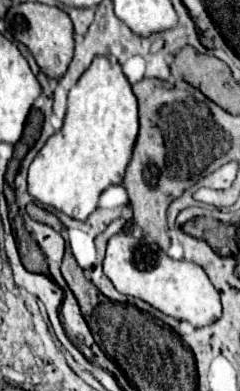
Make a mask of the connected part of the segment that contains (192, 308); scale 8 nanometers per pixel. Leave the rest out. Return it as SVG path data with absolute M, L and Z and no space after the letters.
M119 232L109 238L103 272L121 294L141 298L163 314L187 320L193 326L213 324L221 316L219 292L215 290L203 268L199 268L199 264L195 262L169 258L157 244L145 238L135 238L127 232Z

